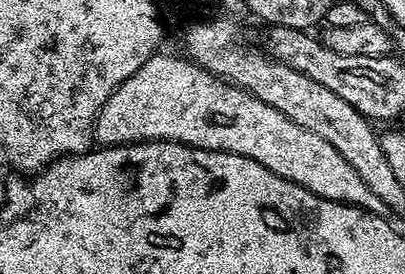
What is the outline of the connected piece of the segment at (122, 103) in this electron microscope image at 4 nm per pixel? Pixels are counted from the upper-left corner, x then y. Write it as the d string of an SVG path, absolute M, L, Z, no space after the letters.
M156 52L152 58L145 60L145 64L141 64L141 68L137 68L137 72L133 72L133 76L129 76L129 80L122 82L113 92L113 96L105 100L95 121L94 141L100 147L127 146L131 142L180 142L202 150L224 150L249 156L257 160L257 164L265 164L269 172L277 172L277 176L303 186L322 198L347 202L350 206L361 207L362 210L379 212L384 209L381 200L377 200L377 196L373 196L373 192L365 188L361 176L353 172L345 156L341 156L341 152L337 152L333 144L321 140L317 132L301 128L301 124L293 124L289 116L281 116L281 112L277 112L277 108L269 108L265 100L257 100L257 96L209 73L190 58L174 58L171 54L163 53Z

